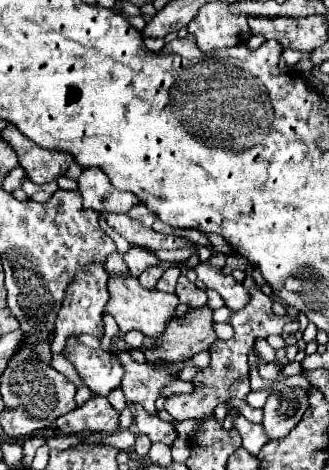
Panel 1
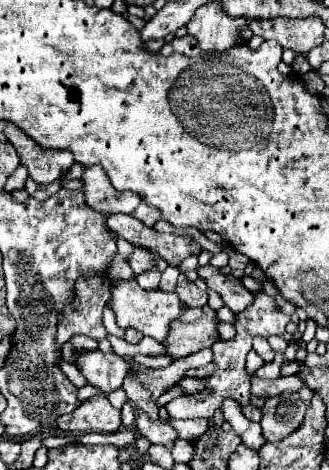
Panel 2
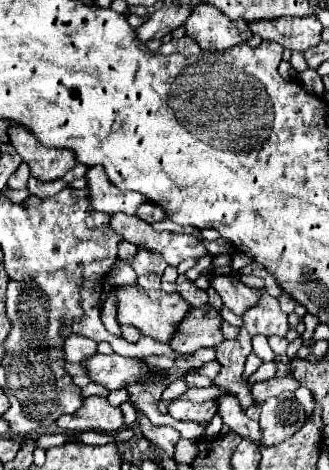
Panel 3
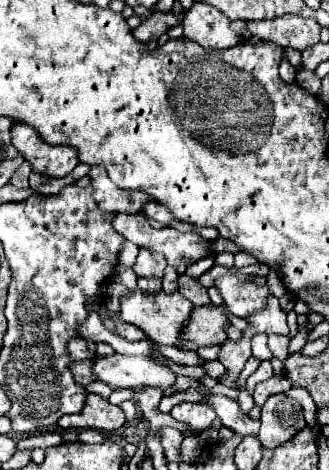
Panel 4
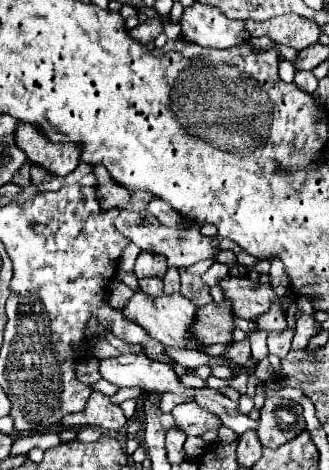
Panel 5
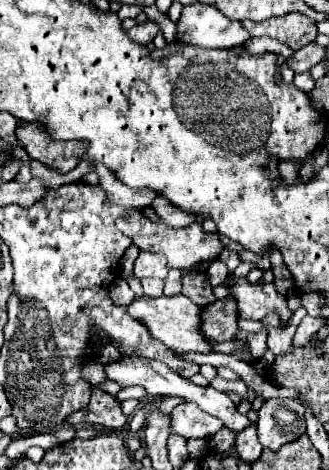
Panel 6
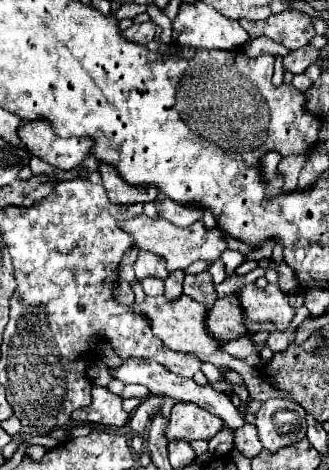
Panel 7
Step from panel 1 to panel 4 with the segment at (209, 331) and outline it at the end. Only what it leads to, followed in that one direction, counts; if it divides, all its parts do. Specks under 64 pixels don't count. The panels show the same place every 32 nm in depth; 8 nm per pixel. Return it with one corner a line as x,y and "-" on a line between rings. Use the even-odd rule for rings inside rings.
206,304
206,306
194,308
194,312
182,332
178,348
198,350
202,346
224,344
228,340
226,330
230,326
226,312
228,312
226,304
220,304
220,306

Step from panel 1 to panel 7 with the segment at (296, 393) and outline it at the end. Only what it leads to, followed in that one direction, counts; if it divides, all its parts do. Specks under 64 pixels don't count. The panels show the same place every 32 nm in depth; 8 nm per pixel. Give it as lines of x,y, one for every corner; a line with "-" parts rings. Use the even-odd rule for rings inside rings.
272,398
260,406
254,420
258,438
268,452
306,438
306,410
286,398

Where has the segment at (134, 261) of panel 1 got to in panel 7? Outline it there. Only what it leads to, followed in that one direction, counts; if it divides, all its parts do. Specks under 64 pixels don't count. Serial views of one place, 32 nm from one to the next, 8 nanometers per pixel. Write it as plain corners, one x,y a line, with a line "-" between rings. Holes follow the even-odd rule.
140,250
138,254
138,260
134,262
134,272
136,272
136,278
138,280
144,280
144,278
160,278
160,280
166,280
168,278
168,270
166,270
166,264
164,264
164,258
162,256
156,256
152,252
144,252

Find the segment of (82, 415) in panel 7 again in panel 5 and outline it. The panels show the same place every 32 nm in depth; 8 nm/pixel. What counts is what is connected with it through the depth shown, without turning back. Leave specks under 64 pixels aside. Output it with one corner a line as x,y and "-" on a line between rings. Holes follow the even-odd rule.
92,392
84,410
68,414
62,420
64,426
100,426
114,432
118,432
126,422
128,418
124,416
122,408
102,392

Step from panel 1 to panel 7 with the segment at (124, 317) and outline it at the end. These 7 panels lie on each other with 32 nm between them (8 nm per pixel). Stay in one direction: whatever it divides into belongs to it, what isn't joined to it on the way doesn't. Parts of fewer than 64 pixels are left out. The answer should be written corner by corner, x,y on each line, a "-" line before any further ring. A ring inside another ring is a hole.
156,296
156,298
146,298
142,304
134,302
136,312
142,312
144,316
150,318
152,324
152,332
170,348
176,352
188,352
188,354
214,354
222,348
222,342
212,338
212,334
208,332
206,324
204,324
204,316
208,316
208,308
196,300
192,300
190,296
180,296
174,300
166,300
164,296

